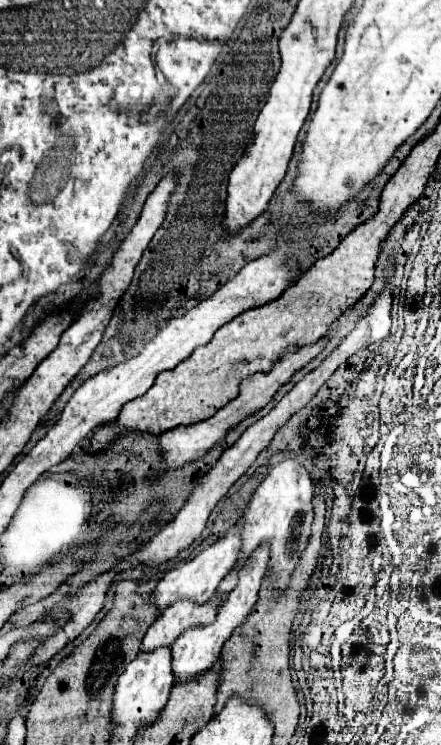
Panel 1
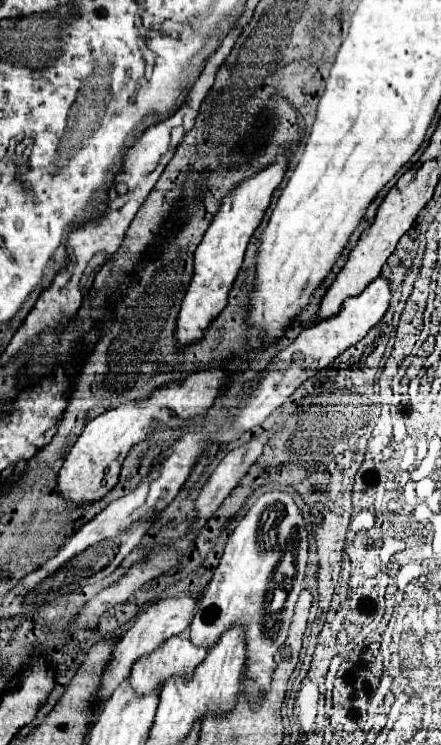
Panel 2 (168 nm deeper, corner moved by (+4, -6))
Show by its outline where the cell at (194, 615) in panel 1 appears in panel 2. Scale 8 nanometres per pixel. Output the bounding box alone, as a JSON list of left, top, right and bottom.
[130,636,206,696]

